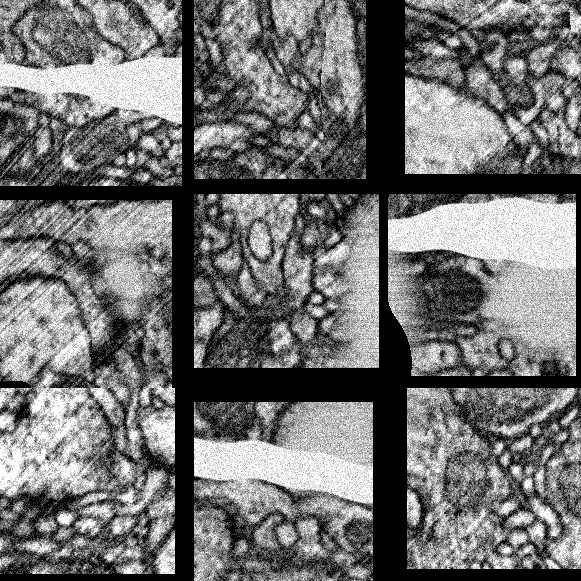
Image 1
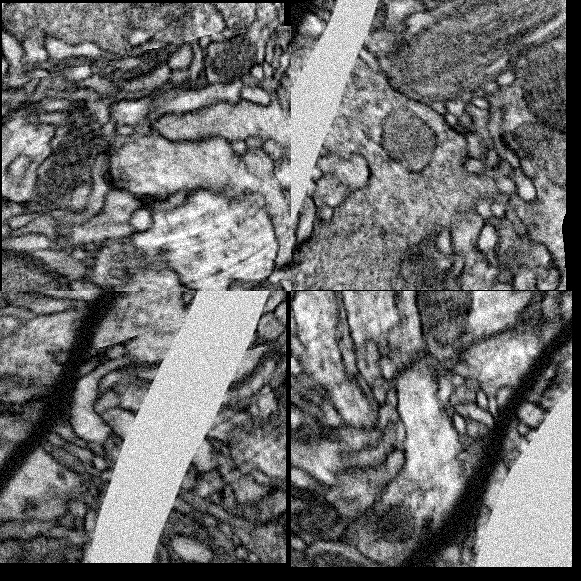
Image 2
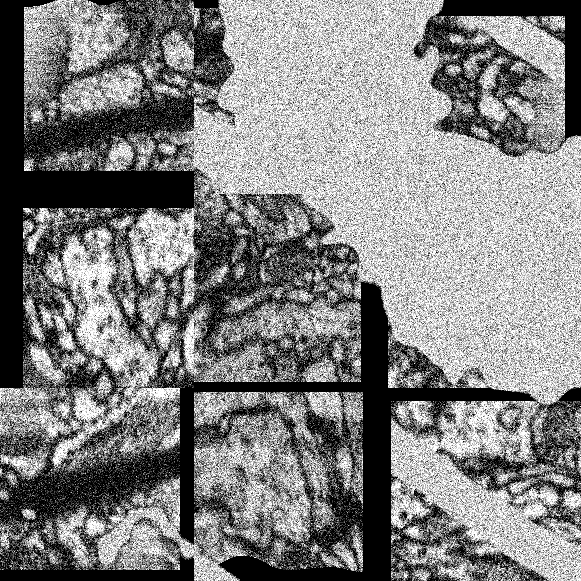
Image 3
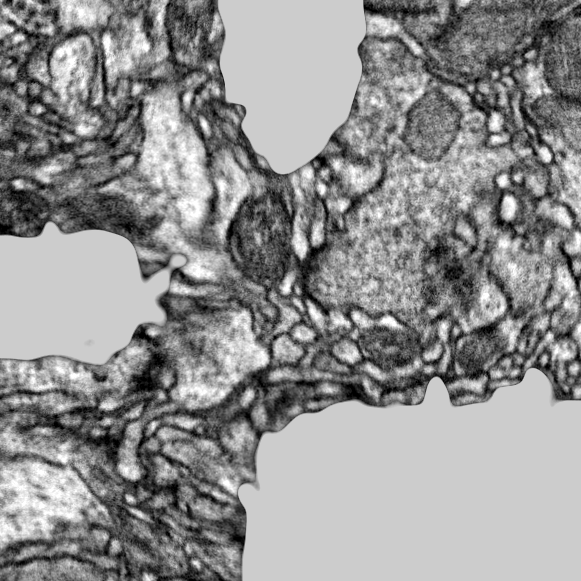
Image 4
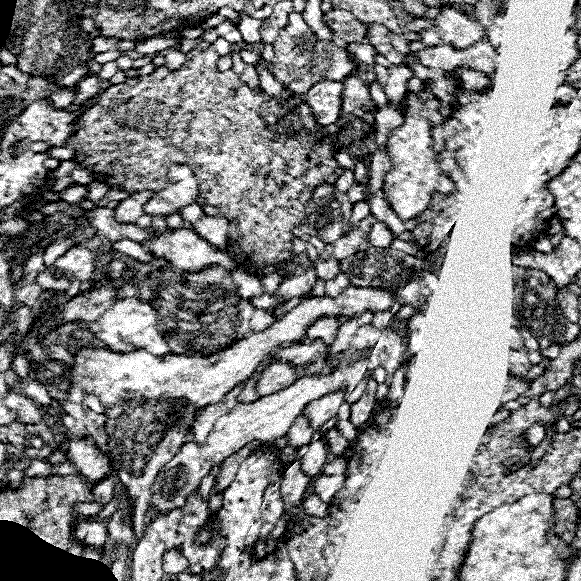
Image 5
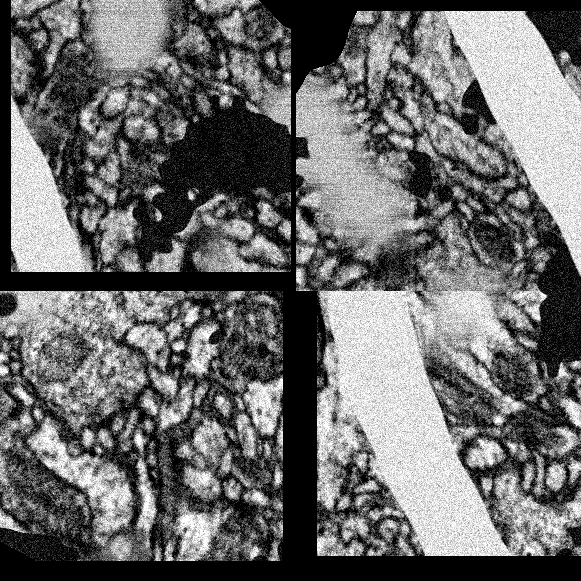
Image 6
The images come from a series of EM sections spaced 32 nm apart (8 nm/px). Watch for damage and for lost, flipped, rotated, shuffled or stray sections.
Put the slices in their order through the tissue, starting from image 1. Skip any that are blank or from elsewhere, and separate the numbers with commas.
1, 3, 2, 4, 6, 5

